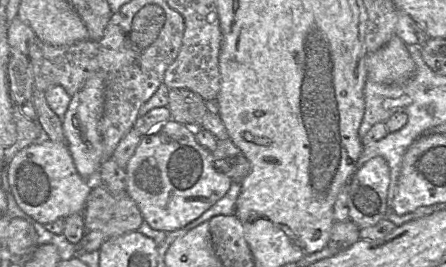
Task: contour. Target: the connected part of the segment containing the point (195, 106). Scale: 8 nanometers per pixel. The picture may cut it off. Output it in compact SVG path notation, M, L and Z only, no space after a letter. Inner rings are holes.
M169 89L167 107L170 110L171 119L193 129L201 128L200 124L208 112L205 100L188 89Z

